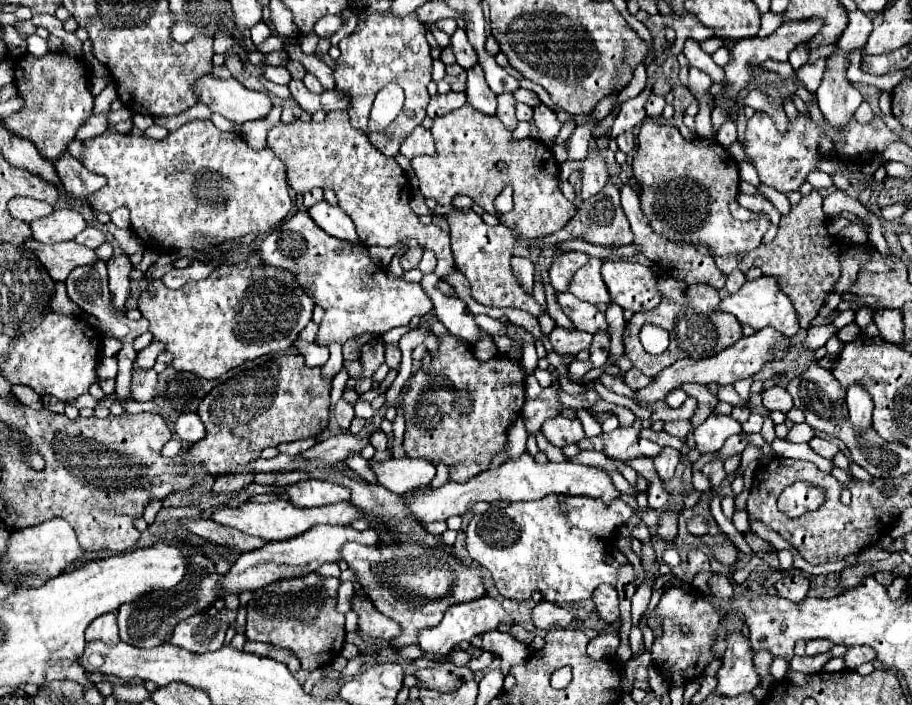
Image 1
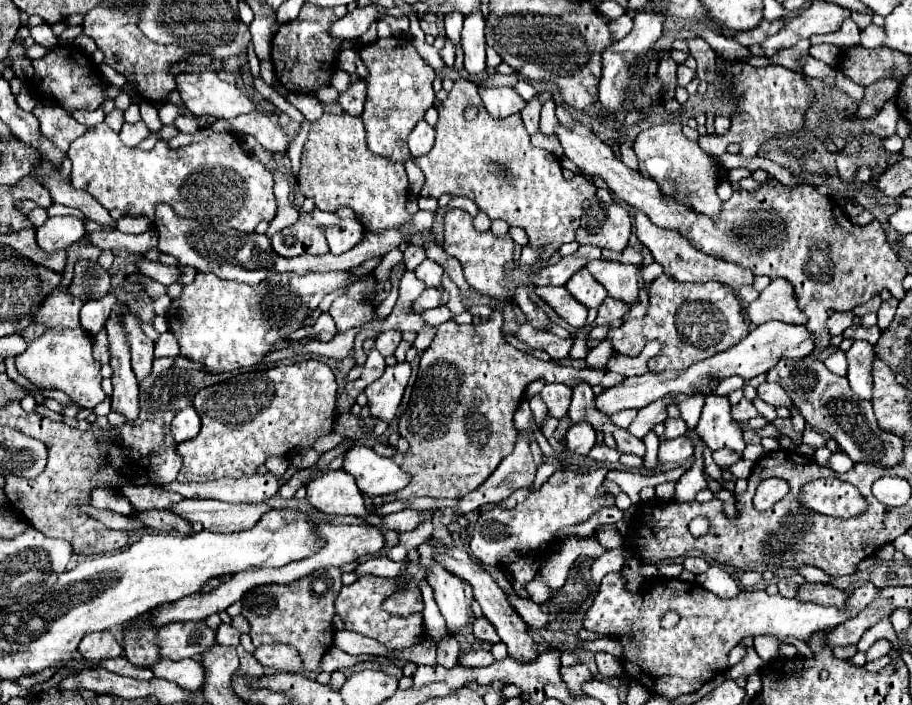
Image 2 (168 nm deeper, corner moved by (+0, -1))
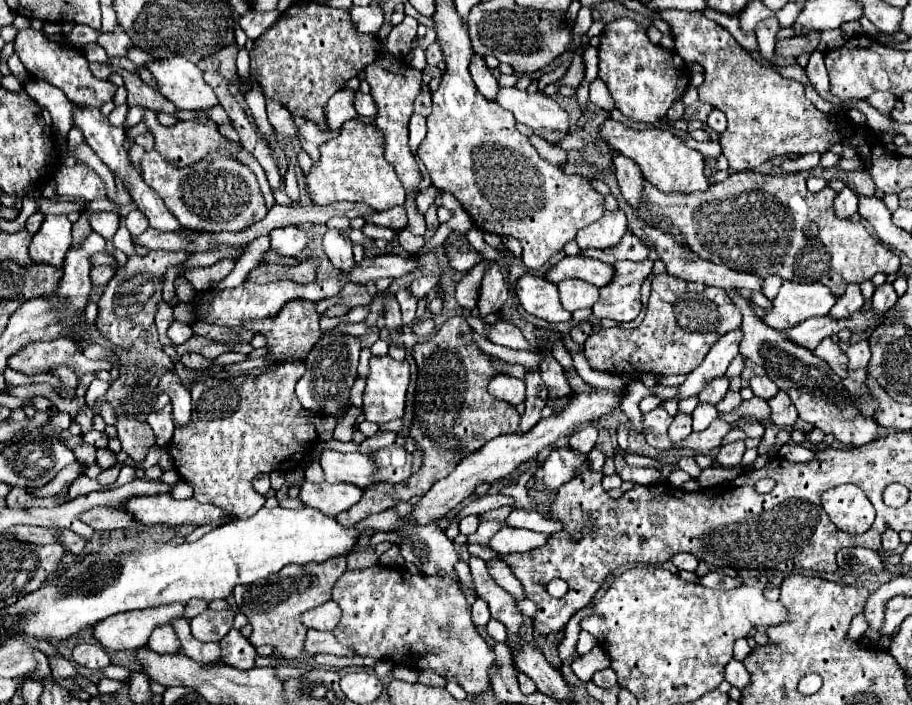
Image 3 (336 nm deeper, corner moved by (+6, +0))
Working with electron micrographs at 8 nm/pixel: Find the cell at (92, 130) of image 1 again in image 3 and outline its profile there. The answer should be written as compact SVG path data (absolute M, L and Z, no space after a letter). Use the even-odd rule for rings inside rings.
M29 80L25 84L25 90L41 108L49 110L55 134L65 138L73 128L73 102L63 94L63 90L47 84L45 80Z

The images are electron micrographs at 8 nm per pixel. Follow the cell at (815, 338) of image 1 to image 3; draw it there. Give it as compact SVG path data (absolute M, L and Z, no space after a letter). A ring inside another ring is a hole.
M847 286L845 294L837 300L837 304L831 308L831 316L835 320L843 320L843 318L849 318L851 314L859 312L863 306L863 296L861 296L861 290L859 286Z

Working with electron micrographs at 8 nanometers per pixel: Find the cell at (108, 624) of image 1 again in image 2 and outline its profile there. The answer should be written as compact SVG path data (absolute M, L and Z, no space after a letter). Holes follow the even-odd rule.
M107 631L107 633L93 633L93 635L87 635L81 643L79 643L79 653L83 655L83 659L87 661L93 661L93 663L99 663L103 659L113 659L113 657L119 657L121 655L121 647L119 643L115 641L115 637Z

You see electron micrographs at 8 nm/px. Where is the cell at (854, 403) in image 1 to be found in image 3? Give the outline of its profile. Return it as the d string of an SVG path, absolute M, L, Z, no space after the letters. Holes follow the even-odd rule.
M867 340L849 346L849 348L845 350L845 354L847 354L847 358L849 358L849 370L867 368L869 358L871 358L871 352L869 352L869 344L867 344Z

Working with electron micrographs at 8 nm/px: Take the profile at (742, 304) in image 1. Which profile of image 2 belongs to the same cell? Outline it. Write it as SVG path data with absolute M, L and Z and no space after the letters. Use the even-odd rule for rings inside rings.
M773 279L771 285L761 293L761 297L747 305L745 313L753 325L767 321L783 321L793 325L807 323L807 315L797 305L795 289L785 279Z

